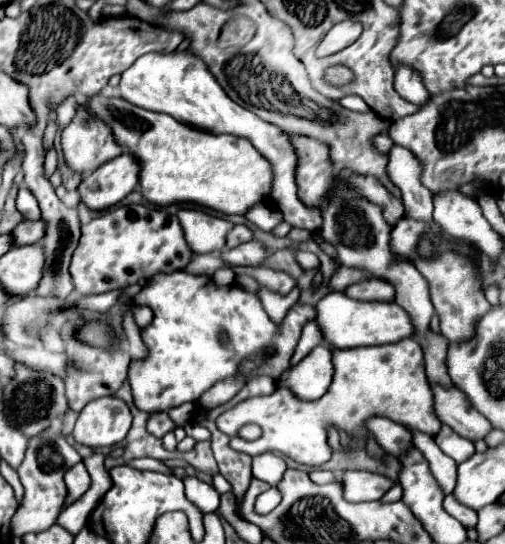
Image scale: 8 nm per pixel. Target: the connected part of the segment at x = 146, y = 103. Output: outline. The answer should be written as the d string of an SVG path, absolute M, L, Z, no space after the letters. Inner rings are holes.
M172 52L172 54L144 54L140 56L124 74L120 82L120 96L128 102L134 102L140 108L164 112L172 118L176 118L182 124L188 124L198 130L206 130L212 134L232 134L248 138L254 148L270 160L270 166L274 168L274 180L272 180L272 192L268 196L270 204L276 206L284 222L288 222L294 228L304 228L310 232L318 232L322 226L322 214L316 208L306 208L296 190L294 182L294 168L296 168L296 152L292 144L288 142L288 136L276 128L274 124L268 124L254 116L250 110L240 108L236 102L232 102L226 92L220 88L216 78L208 72L206 64L190 56L186 52ZM290 144L290 148L288 148Z

